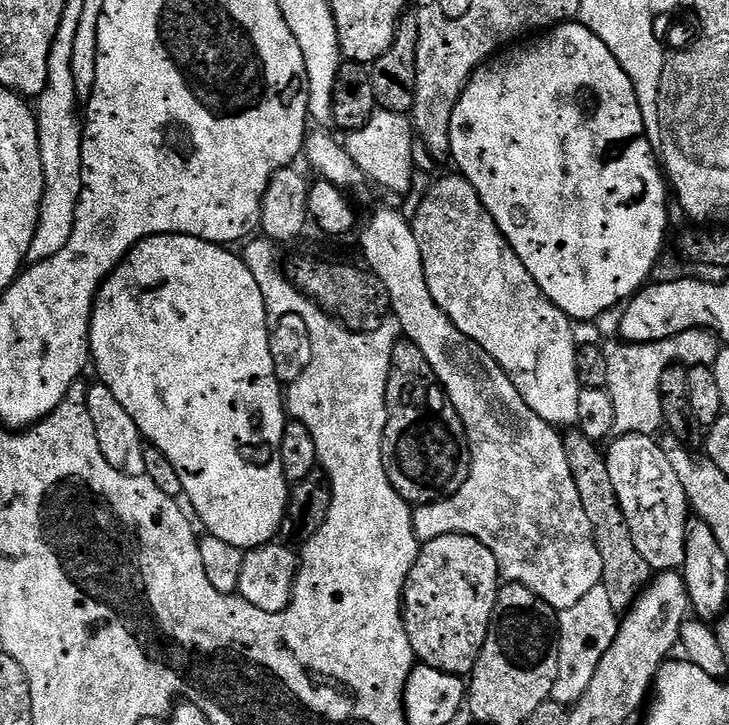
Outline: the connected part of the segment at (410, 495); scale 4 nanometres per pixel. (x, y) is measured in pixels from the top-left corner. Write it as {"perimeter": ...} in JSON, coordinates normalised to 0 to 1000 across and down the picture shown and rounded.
{"perimeter":[[[564,472],[545,473],[538,491],[538,508],[532,519],[532,539],[529,559],[529,578],[527,596],[527,643],[539,676],[549,680],[551,688],[557,690],[565,698],[578,695],[597,695],[595,679],[601,670],[576,670],[551,662],[551,657],[540,648],[538,640],[538,623],[540,615],[549,610],[549,599],[554,590],[579,574],[590,574],[598,560],[593,560],[593,534],[601,528],[593,516],[593,506],[584,499],[584,494],[578,488],[576,481]]]}

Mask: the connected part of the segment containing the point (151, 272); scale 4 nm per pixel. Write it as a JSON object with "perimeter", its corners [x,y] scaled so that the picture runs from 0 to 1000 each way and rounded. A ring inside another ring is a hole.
{"perimeter":[[[203,326],[192,331],[137,393],[129,415],[129,462],[123,469],[123,491],[129,508],[132,502],[137,512],[136,523],[152,535],[162,554],[170,557],[193,597],[240,643],[247,663],[252,666],[255,684],[263,688],[262,705],[274,710],[276,720],[285,727],[284,738],[298,739],[331,759],[358,756],[361,750],[374,749],[380,743],[379,732],[384,721],[391,721],[398,688],[398,669],[390,658],[387,637],[381,633],[392,583],[391,548],[376,517],[369,462],[370,440],[361,422],[359,401],[333,357],[325,349],[322,353],[311,341],[265,326]]]}

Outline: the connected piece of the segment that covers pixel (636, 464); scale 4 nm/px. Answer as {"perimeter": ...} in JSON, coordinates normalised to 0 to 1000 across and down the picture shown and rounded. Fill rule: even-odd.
{"perimeter":[[[864,597],[846,600],[841,607],[841,612],[831,618],[834,652],[874,763],[900,789],[931,785],[938,777],[947,697],[930,665],[930,654],[919,648],[909,617],[894,601]]]}

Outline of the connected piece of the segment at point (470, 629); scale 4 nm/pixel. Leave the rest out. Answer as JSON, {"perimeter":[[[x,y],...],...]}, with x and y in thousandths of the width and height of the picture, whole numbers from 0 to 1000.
{"perimeter":[[[564,783],[554,804],[550,850],[571,906],[580,917],[615,927],[615,916],[626,916],[626,910],[631,910],[631,916],[642,916],[642,905],[654,910],[679,848],[680,828],[664,828],[664,839],[658,839],[658,828],[653,828],[653,822],[658,822],[658,817],[653,817],[653,800],[647,800],[647,789],[642,789],[642,783]]]}

